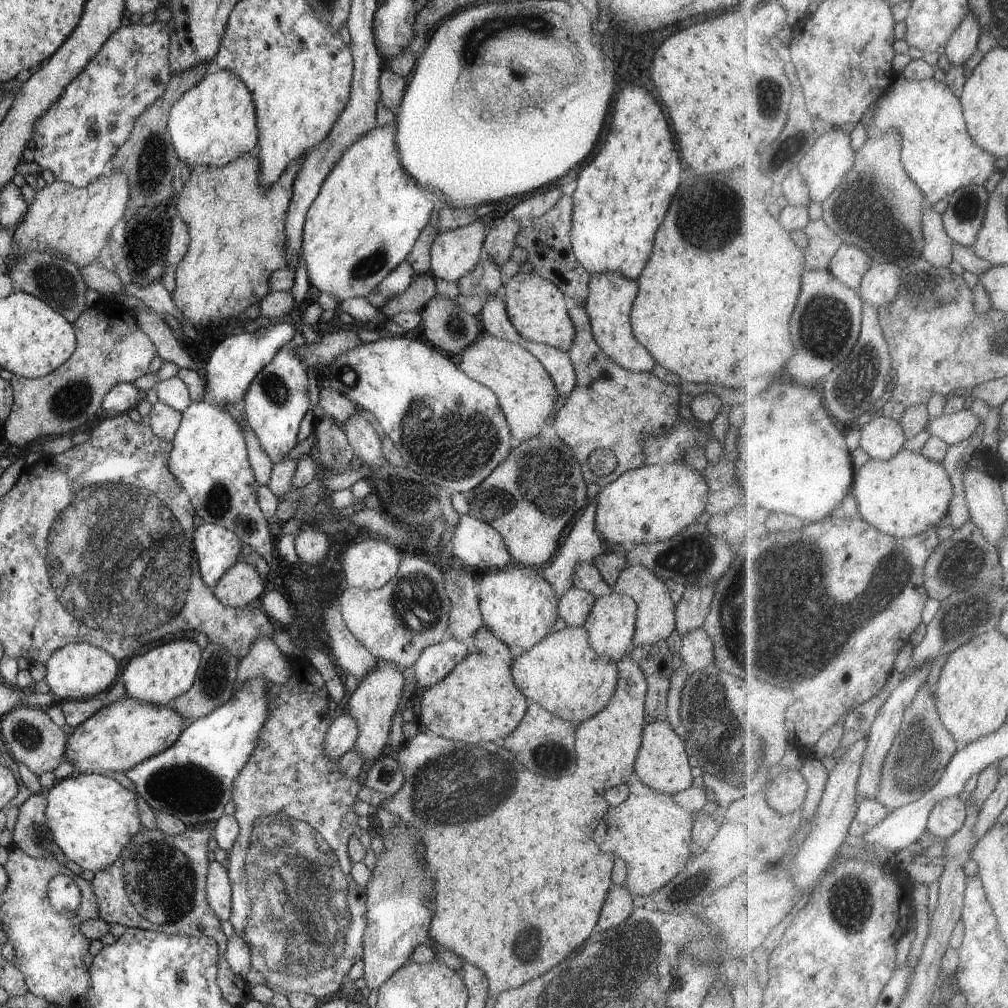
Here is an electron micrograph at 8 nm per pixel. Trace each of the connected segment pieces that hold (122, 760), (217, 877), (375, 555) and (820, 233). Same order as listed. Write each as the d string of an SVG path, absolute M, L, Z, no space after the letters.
M128 694L92 714L67 736L66 759L74 766L73 774L85 772L126 772L174 745L183 732L184 718L169 705L140 702Z
M218 861L209 863L205 892L214 914L221 922L228 921L233 913L233 891L227 868Z
M364 540L348 548L344 556L344 576L349 587L378 590L396 576L402 553L380 540Z
M825 218L812 220L805 229L810 236L810 246L807 249L807 271L830 269L836 254L845 244L842 236L834 232Z

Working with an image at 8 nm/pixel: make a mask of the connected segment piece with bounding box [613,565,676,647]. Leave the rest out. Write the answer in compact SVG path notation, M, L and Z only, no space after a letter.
M637 565L624 568L616 580L613 592L630 596L636 602L637 618L632 640L634 647L664 642L674 632L676 625L674 610L676 606L674 606L671 596L667 594L665 582L655 576L646 566Z

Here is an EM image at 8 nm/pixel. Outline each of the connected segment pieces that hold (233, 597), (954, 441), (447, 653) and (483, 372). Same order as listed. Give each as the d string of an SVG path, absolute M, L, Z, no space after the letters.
M238 560L214 586L215 598L226 607L244 608L259 602L264 594L263 581L254 566Z
M968 408L956 414L944 414L942 418L931 420L927 430L932 436L946 440L951 446L959 445L974 438L974 434L978 434L978 430L982 428L983 421Z
M451 636L439 644L428 646L413 666L416 687L427 690L430 686L438 684L468 654L470 653L464 642Z
M483 332L476 341L460 352L458 368L471 380L490 388L498 398L500 409L508 422L511 446L518 447L524 440L539 436L547 426L558 399L558 390L544 366L520 344L513 344Z

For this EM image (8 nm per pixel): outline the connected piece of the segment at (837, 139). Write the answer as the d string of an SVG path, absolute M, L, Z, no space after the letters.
M833 127L827 134L824 134L816 142L814 154L810 154L809 159L800 164L802 174L809 183L812 200L824 204L842 186L842 182L848 178L856 162L857 152L852 146L852 136L848 132L841 127Z

